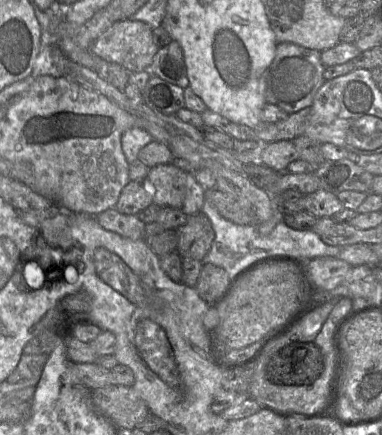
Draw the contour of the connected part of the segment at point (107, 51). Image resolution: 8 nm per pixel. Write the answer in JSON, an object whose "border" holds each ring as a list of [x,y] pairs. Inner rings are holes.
{"border":[[[131,18],[113,23],[90,47],[96,56],[116,62],[130,73],[148,70],[158,49],[153,28]]]}

